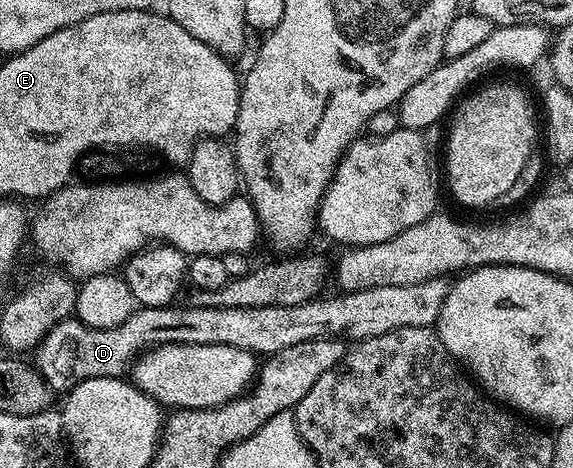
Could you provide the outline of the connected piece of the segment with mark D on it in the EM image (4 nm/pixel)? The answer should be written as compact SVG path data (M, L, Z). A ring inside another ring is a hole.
M448 278L419 281L419 285L383 285L368 287L362 291L346 291L336 293L330 299L318 297L303 305L271 305L270 307L194 307L192 305L174 305L171 307L142 307L123 321L123 325L115 325L111 329L95 329L88 327L76 317L64 319L36 348L35 366L55 393L68 393L75 385L88 379L107 377L120 379L130 370L131 362L151 347L162 347L167 343L187 343L189 345L231 345L244 351L252 351L254 356L268 357L283 349L291 349L291 345L303 345L303 341L316 339L340 339L342 341L360 341L379 337L383 333L391 333L404 327L433 327L439 313L443 309L443 301L451 286Z

